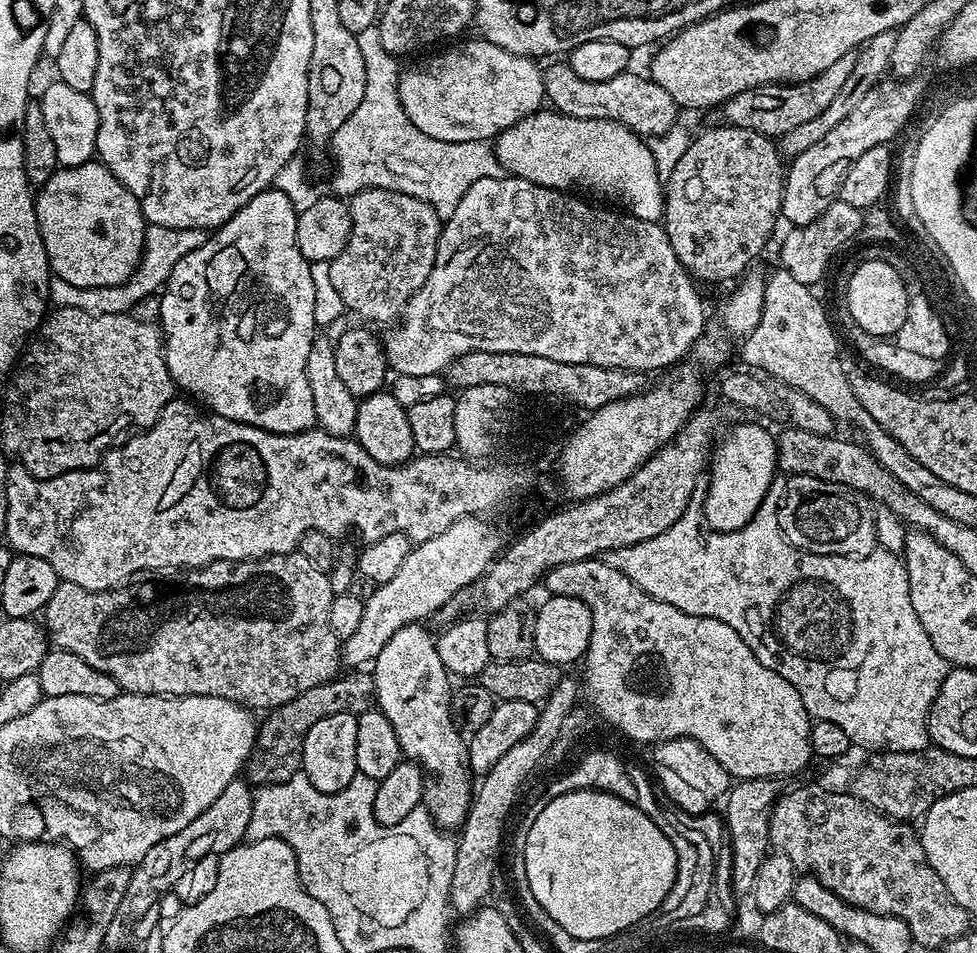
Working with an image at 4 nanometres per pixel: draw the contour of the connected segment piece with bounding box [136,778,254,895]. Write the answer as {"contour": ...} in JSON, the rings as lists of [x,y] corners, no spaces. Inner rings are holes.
{"contour":[[[237,778],[229,782],[226,790],[222,790],[222,794],[218,794],[218,798],[214,798],[214,802],[210,802],[210,806],[185,829],[164,838],[147,851],[136,870],[143,886],[153,887],[163,895],[170,886],[183,879],[185,872],[197,860],[214,851],[226,853],[241,843],[248,835],[253,795],[253,789],[243,779]]]}

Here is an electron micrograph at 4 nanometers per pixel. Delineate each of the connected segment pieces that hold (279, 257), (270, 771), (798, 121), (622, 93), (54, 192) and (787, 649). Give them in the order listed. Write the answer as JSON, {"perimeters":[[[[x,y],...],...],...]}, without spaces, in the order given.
{"perimeters":[[[[275,186],[265,188],[246,206],[242,206],[235,212],[221,228],[215,229],[209,235],[208,240],[198,250],[186,254],[178,266],[170,274],[167,284],[162,289],[161,314],[158,321],[161,332],[164,333],[164,357],[166,366],[172,375],[172,381],[177,389],[184,388],[189,397],[195,398],[207,411],[217,412],[219,416],[225,416],[231,420],[237,420],[243,424],[253,424],[255,428],[261,428],[267,432],[281,432],[294,435],[295,432],[305,432],[307,428],[317,427],[314,414],[314,394],[310,394],[310,382],[306,378],[306,358],[310,354],[312,341],[318,335],[318,325],[314,318],[314,283],[310,276],[311,263],[298,250],[296,245],[296,218],[297,210],[282,194],[282,190]]],[[[352,670],[347,673],[349,676],[341,674],[318,686],[310,686],[310,690],[302,690],[298,698],[271,709],[259,725],[256,745],[248,756],[247,779],[256,786],[286,782],[301,771],[302,746],[306,734],[310,734],[310,726],[315,726],[322,718],[330,718],[330,714],[359,714],[373,707],[376,682],[371,671],[364,671],[368,670]]],[[[856,52],[842,54],[842,58],[838,58],[838,62],[832,63],[825,72],[804,80],[801,84],[764,84],[761,88],[746,90],[730,98],[719,108],[711,109],[711,123],[716,126],[754,130],[773,138],[785,136],[790,130],[794,130],[794,126],[802,126],[802,122],[818,118],[818,114],[822,114],[822,110],[826,110],[826,106],[830,106],[830,102],[838,98],[846,78],[850,78],[850,73],[854,70],[855,61]]],[[[552,62],[549,64],[552,65],[543,69],[544,94],[547,103],[564,116],[590,118],[591,120],[617,120],[618,123],[626,126],[631,132],[635,132],[641,138],[660,136],[663,132],[670,131],[676,124],[678,106],[674,102],[674,98],[670,98],[670,94],[666,94],[666,90],[662,90],[662,86],[658,86],[658,82],[654,82],[647,75],[639,76],[635,70],[629,70],[618,74],[614,78],[610,78],[606,82],[586,82],[586,78],[578,78],[578,74],[574,74],[571,63]]],[[[89,162],[68,168],[57,167],[55,174],[35,193],[34,199],[36,201],[38,226],[42,234],[42,242],[46,246],[48,266],[52,276],[66,278],[66,282],[70,282],[70,286],[78,286],[79,288],[109,288],[110,286],[124,284],[132,277],[134,270],[140,264],[140,255],[144,252],[144,230],[146,221],[142,210],[138,206],[138,202],[134,198],[134,194],[130,194],[130,190],[126,190],[126,186],[122,182],[118,182],[118,178],[105,164]]],[[[773,482],[768,497],[758,506],[754,518],[736,532],[715,532],[704,536],[703,509],[693,502],[662,534],[646,538],[629,548],[605,552],[604,561],[629,576],[646,594],[686,614],[718,618],[724,622],[724,602],[738,606],[736,598],[746,596],[746,574],[764,572],[764,660],[762,666],[782,674],[802,698],[809,717],[842,726],[853,745],[869,744],[873,753],[917,752],[929,747],[928,715],[934,698],[947,678],[950,665],[934,648],[930,634],[914,614],[910,582],[904,561],[897,553],[877,550],[868,556],[819,555],[795,548],[780,528],[778,501],[784,484]]]]}

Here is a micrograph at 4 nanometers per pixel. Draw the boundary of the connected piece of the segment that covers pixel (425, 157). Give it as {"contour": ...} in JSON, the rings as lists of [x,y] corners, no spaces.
{"contour":[[[377,25],[367,27],[357,33],[358,50],[362,50],[362,58],[366,62],[366,94],[362,94],[362,102],[358,102],[358,110],[338,126],[332,136],[332,160],[336,163],[336,173],[332,176],[331,191],[341,198],[351,198],[357,192],[365,192],[368,188],[385,188],[391,192],[401,192],[407,196],[426,202],[436,211],[441,221],[447,222],[454,210],[458,210],[458,202],[462,202],[462,194],[478,182],[478,178],[494,178],[501,175],[500,163],[496,161],[496,153],[491,143],[483,140],[467,140],[466,142],[442,142],[438,138],[430,138],[430,134],[422,134],[410,118],[406,118],[406,110],[402,110],[402,102],[398,94],[400,73],[402,71],[397,57],[390,55],[386,46],[382,46],[381,32]]]}

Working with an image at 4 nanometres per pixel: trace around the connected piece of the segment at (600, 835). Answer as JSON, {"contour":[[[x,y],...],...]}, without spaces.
{"contour":[[[595,788],[574,790],[561,796],[553,795],[551,799],[552,804],[546,805],[544,812],[538,813],[533,818],[532,825],[524,836],[528,845],[522,848],[522,854],[526,858],[527,891],[532,892],[539,908],[552,912],[552,916],[556,916],[556,920],[560,920],[560,924],[564,924],[564,928],[568,928],[568,932],[572,932],[574,936],[604,936],[604,932],[616,932],[616,928],[624,928],[624,924],[632,924],[636,916],[644,916],[644,912],[659,908],[665,903],[667,895],[670,894],[670,886],[674,886],[676,855],[674,846],[670,846],[670,838],[666,838],[666,834],[662,834],[662,830],[654,826],[649,816],[642,814],[642,810],[638,810],[631,800],[623,800],[609,792],[598,792]]]}

